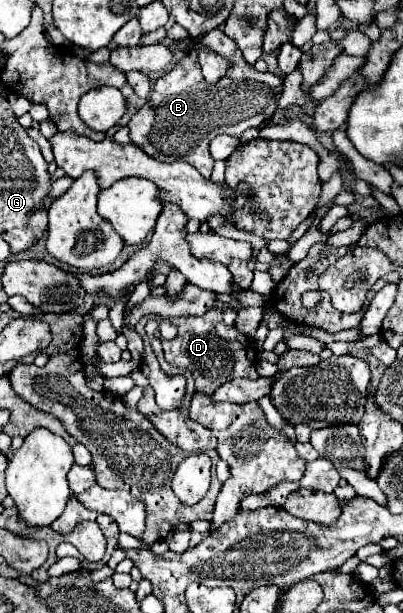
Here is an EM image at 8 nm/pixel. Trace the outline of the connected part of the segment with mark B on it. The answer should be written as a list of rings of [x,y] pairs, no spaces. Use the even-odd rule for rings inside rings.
[[[221,30],[205,34],[201,44],[219,52],[229,62],[227,74],[219,78],[217,84],[207,84],[201,74],[197,54],[189,52],[187,58],[179,60],[175,68],[165,72],[165,76],[155,82],[153,94],[147,98],[145,106],[129,120],[129,130],[131,142],[145,154],[155,156],[161,162],[185,160],[209,178],[215,164],[213,156],[209,156],[211,140],[217,134],[241,136],[243,130],[259,128],[263,122],[271,120],[283,90],[283,78],[271,72],[257,72],[241,58],[241,50],[235,40],[225,36]]]

